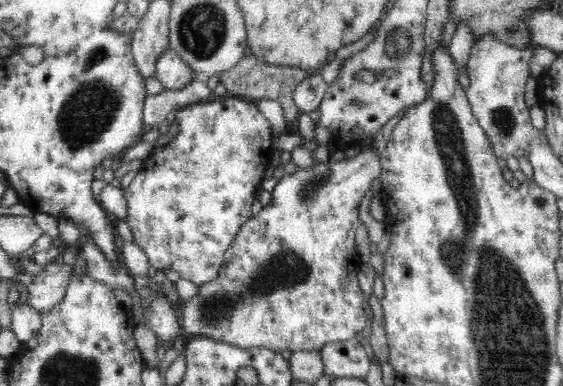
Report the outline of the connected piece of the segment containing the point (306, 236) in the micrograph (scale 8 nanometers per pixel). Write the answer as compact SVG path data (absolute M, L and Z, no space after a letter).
M371 146L371 150L365 150L361 154L350 159L343 159L337 162L336 159L327 156L327 162L315 164L311 168L301 168L295 174L285 174L277 186L273 188L272 200L267 207L263 207L256 216L249 217L235 235L233 243L225 252L225 259L220 266L220 272L215 280L199 286L199 292L191 299L182 300L178 306L178 319L181 330L191 338L193 336L206 336L216 341L225 341L231 345L239 347L263 347L273 349L273 351L290 350L293 351L319 351L324 344L335 341L344 341L355 339L356 334L361 332L367 326L367 318L363 306L364 295L357 281L357 272L359 272L359 254L355 250L355 230L361 224L358 215L358 206L364 194L371 188L373 180L381 176L381 163L379 163L379 154Z

